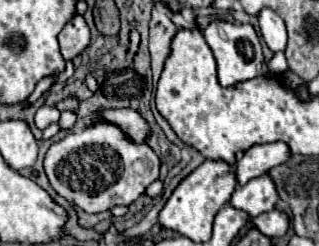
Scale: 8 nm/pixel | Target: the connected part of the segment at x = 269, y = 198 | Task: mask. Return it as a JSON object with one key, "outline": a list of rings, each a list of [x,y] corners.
{"outline":[[[260,175],[250,183],[246,183],[244,187],[236,187],[230,197],[230,205],[246,211],[250,217],[274,209],[276,201],[278,201],[278,193],[268,175]]]}

